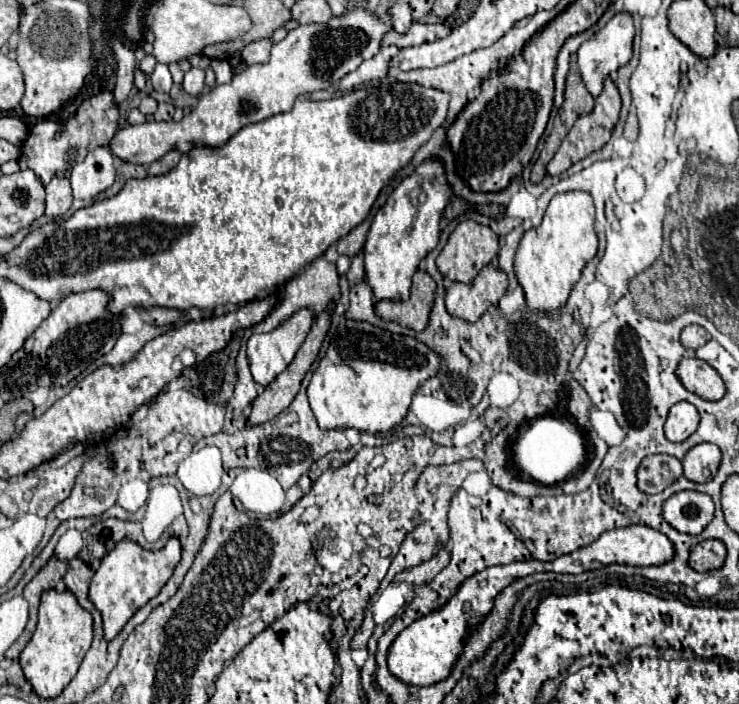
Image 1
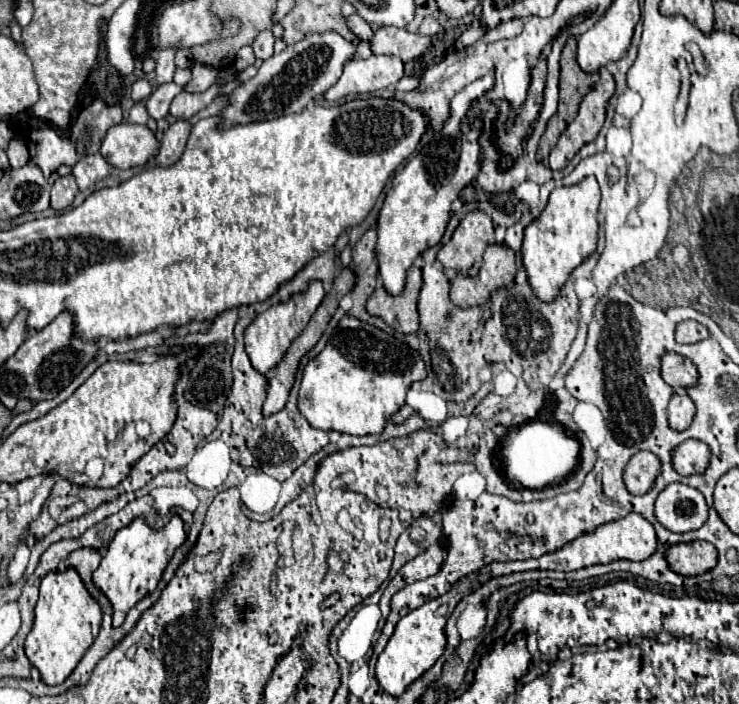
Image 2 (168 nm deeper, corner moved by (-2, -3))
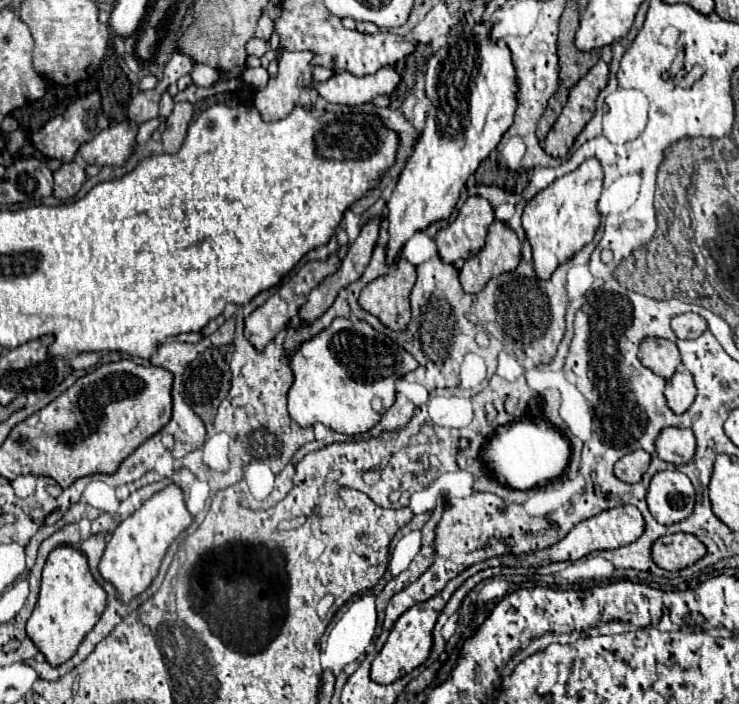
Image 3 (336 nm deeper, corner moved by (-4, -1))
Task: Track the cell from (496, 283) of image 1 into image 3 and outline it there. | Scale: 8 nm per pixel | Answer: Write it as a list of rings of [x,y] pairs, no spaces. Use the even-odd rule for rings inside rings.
[[[502,221],[490,225],[486,245],[460,269],[460,283],[466,293],[478,293],[494,275],[514,271],[520,263],[520,241]]]

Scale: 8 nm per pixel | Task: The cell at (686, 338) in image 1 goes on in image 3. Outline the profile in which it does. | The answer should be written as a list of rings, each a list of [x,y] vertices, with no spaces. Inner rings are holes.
[[[682,313],[676,315],[672,321],[672,331],[676,333],[676,337],[680,339],[696,339],[706,331],[706,319],[702,319],[696,313]]]

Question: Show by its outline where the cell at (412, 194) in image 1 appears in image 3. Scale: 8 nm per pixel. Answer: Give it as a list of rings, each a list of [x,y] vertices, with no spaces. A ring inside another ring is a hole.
[[[460,21],[452,27],[448,43],[428,59],[426,97],[430,111],[414,153],[388,199],[388,265],[394,263],[398,251],[416,231],[426,229],[432,221],[450,217],[468,177],[496,149],[512,125],[518,107],[516,95],[512,53],[490,37],[488,23]]]

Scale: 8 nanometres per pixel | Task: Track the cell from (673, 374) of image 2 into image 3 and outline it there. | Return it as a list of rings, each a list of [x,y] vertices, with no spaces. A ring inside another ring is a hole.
[[[652,337],[640,343],[640,363],[644,363],[644,367],[654,371],[656,375],[670,379],[682,361],[678,347],[672,341]]]

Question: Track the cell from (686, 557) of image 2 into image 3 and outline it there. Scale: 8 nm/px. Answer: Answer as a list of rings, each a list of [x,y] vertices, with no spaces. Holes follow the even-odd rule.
[[[672,533],[672,535],[662,535],[652,543],[652,559],[658,567],[666,571],[678,571],[700,557],[706,555],[706,547],[696,539],[696,535],[688,533]]]

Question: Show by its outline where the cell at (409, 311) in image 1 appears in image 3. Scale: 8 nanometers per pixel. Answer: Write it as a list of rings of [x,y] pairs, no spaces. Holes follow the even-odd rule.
[[[404,257],[396,261],[390,273],[370,281],[358,303],[364,311],[372,313],[392,331],[404,331],[410,321],[410,291],[416,283],[416,267]]]

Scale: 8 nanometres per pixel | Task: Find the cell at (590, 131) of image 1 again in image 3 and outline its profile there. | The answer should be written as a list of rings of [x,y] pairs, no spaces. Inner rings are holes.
[[[600,59],[580,83],[568,93],[568,103],[556,119],[552,131],[544,139],[544,151],[552,157],[564,157],[572,147],[576,135],[594,115],[594,101],[608,83],[608,65]]]

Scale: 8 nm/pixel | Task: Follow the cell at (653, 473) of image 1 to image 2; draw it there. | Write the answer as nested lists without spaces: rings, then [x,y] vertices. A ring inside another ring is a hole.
[[[650,451],[636,453],[624,469],[624,483],[628,491],[634,495],[648,493],[658,477],[658,469],[662,469],[662,463],[654,453]]]

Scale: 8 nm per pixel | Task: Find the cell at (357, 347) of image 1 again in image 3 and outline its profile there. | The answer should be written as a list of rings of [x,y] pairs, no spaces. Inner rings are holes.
[[[342,317],[334,319],[330,327],[326,327],[324,331],[320,331],[318,335],[314,335],[312,339],[304,341],[304,343],[302,343],[302,345],[300,345],[300,347],[290,355],[288,365],[290,365],[292,375],[294,375],[292,387],[288,389],[288,415],[290,415],[290,419],[296,421],[300,427],[312,427],[314,423],[322,423],[322,425],[330,427],[332,431],[336,431],[336,433],[344,433],[344,435],[358,435],[358,433],[366,433],[368,429],[372,429],[372,427],[380,421],[382,411],[386,411],[386,409],[394,403],[394,399],[396,399],[396,381],[398,381],[402,375],[414,371],[414,369],[418,367],[416,359],[414,359],[406,349],[398,347],[390,337],[386,337],[386,335],[374,331],[374,329],[372,329],[368,323],[364,323],[364,321],[356,321],[356,323],[352,323],[350,319],[342,319]]]

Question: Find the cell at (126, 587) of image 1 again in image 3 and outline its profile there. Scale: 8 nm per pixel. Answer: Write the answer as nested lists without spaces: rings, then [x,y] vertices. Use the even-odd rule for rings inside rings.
[[[170,483],[162,491],[152,495],[138,511],[134,511],[116,527],[104,549],[98,569],[102,577],[118,589],[124,603],[132,601],[136,595],[146,591],[146,587],[158,573],[166,549],[190,523],[192,515],[186,509],[182,489],[176,483]]]

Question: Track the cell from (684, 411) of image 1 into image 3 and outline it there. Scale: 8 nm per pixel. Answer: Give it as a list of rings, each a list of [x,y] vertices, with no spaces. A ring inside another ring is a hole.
[[[676,371],[666,381],[664,397],[668,401],[668,407],[674,413],[684,413],[694,403],[694,397],[696,397],[696,387],[694,387],[692,375],[688,371]]]

